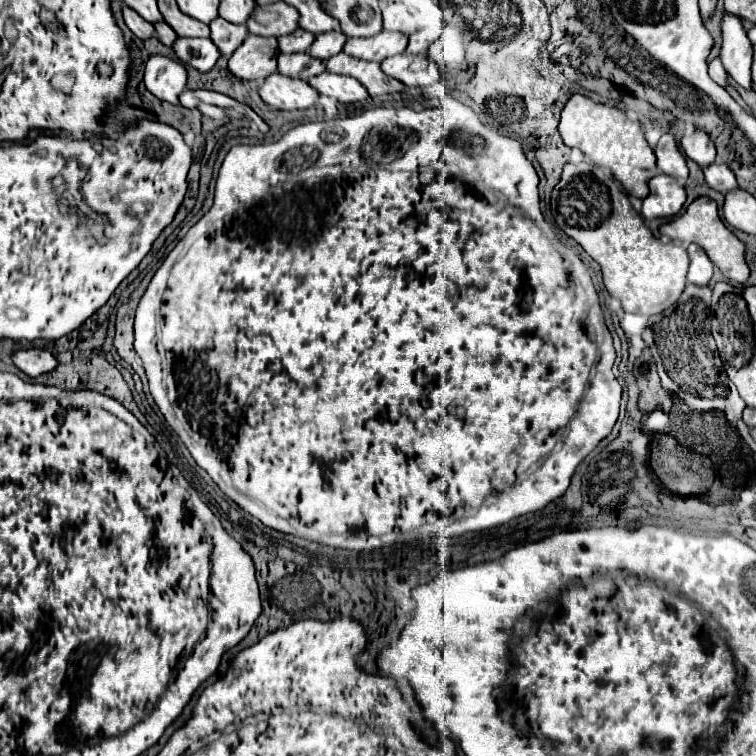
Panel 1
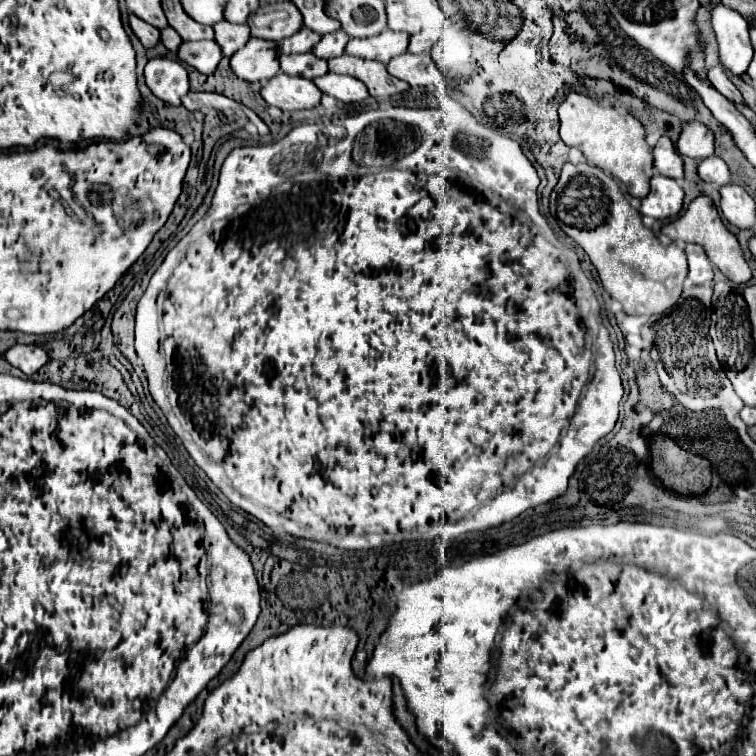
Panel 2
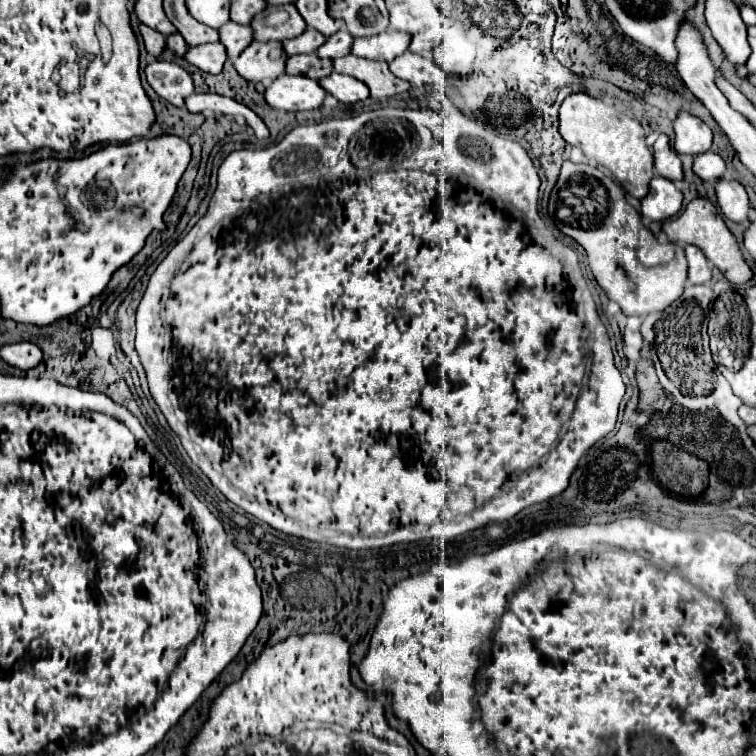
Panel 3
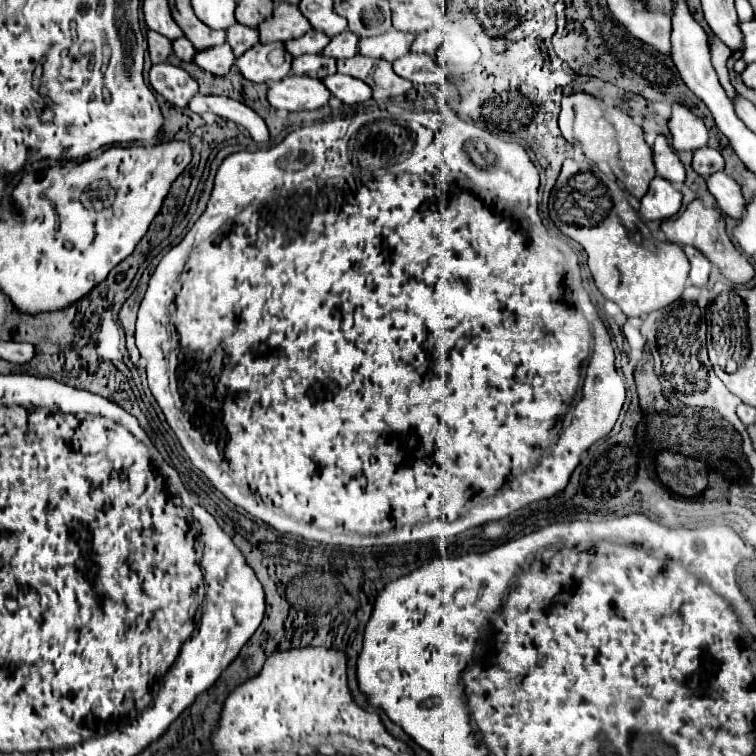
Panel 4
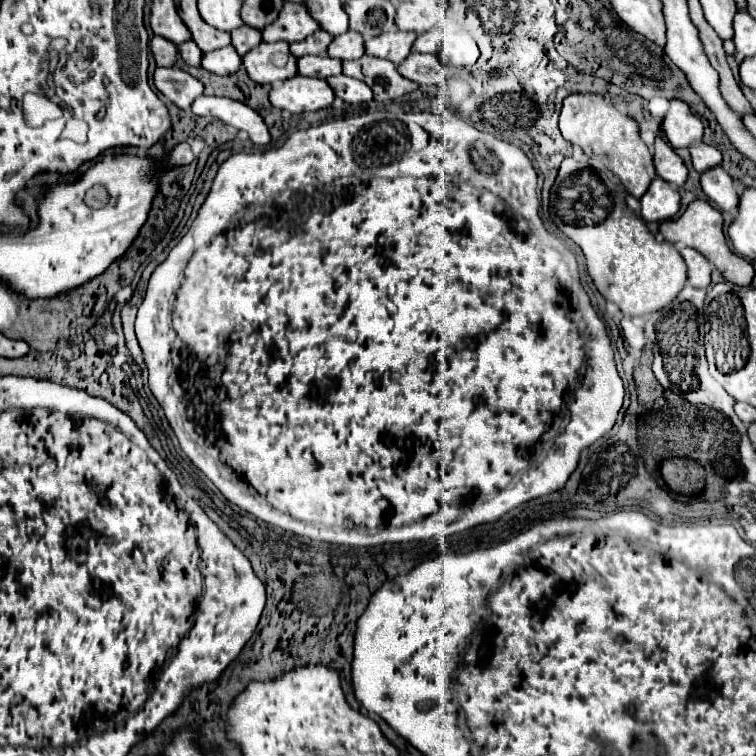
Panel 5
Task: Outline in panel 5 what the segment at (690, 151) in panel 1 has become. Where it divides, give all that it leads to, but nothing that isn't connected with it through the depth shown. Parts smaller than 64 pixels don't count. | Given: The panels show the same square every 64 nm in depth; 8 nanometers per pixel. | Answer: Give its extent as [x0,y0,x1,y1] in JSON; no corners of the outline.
[662,100,704,148]

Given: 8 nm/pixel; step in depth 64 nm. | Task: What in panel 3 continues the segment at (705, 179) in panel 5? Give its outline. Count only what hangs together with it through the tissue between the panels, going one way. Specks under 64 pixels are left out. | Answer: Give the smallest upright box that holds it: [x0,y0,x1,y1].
[716,180,752,224]

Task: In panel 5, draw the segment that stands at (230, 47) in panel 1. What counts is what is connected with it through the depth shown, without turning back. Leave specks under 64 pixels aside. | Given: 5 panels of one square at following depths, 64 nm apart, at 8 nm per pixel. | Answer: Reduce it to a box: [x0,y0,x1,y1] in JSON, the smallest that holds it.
[230,26,262,56]

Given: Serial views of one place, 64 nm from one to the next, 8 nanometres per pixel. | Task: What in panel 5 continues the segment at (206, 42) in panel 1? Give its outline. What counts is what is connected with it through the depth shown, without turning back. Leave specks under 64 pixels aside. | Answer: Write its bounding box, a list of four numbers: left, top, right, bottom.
[200,46,240,76]

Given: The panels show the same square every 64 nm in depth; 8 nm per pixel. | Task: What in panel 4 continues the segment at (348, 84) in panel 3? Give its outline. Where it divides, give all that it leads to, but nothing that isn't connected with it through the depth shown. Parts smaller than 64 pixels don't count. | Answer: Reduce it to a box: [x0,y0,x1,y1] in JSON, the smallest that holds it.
[322,74,372,104]

